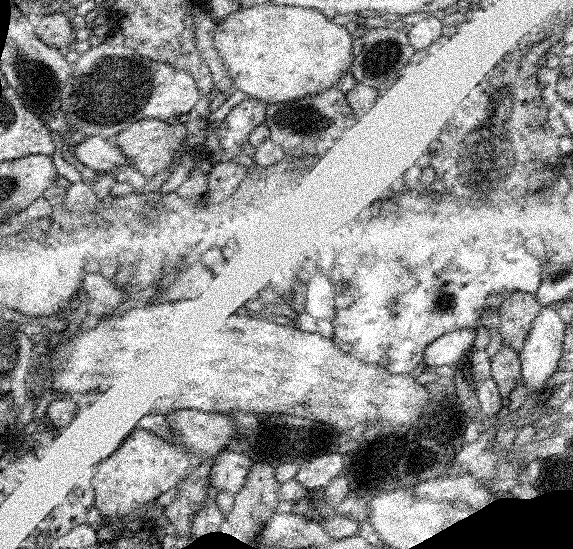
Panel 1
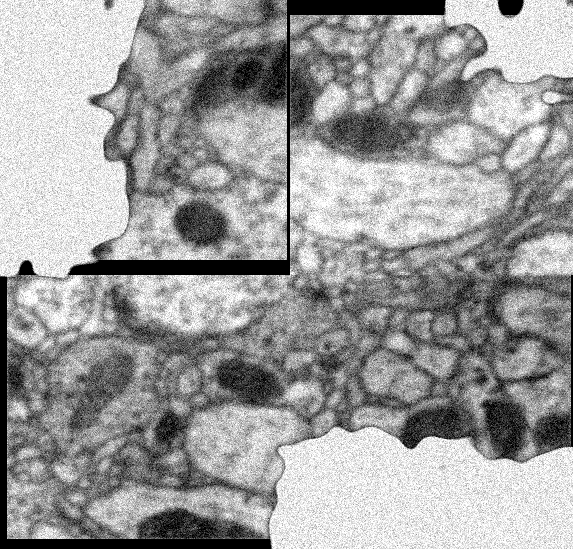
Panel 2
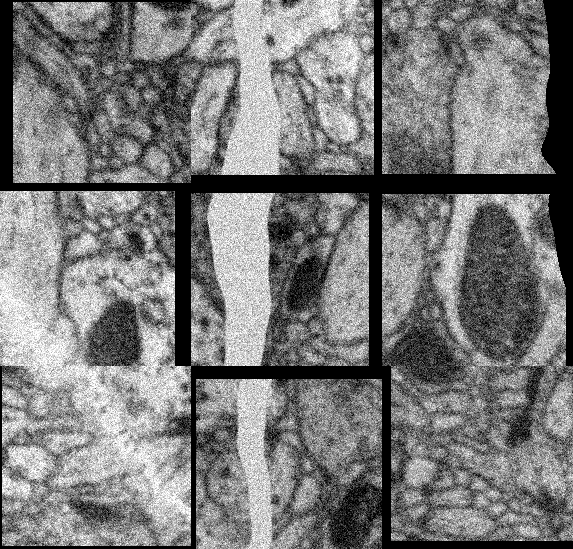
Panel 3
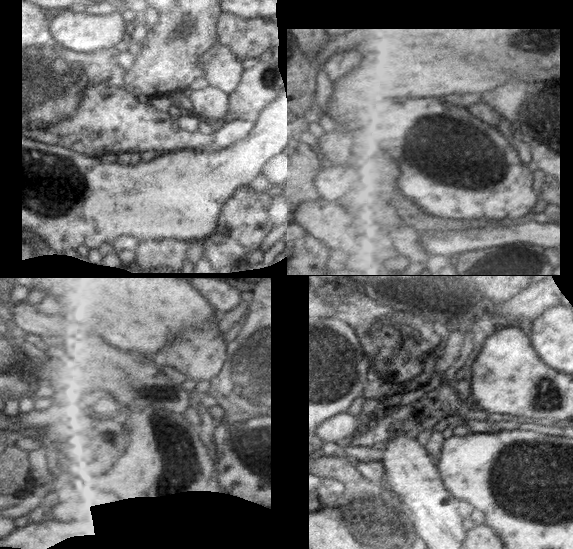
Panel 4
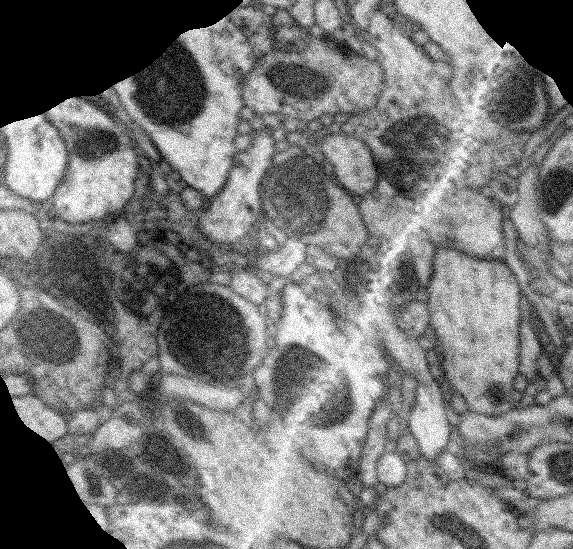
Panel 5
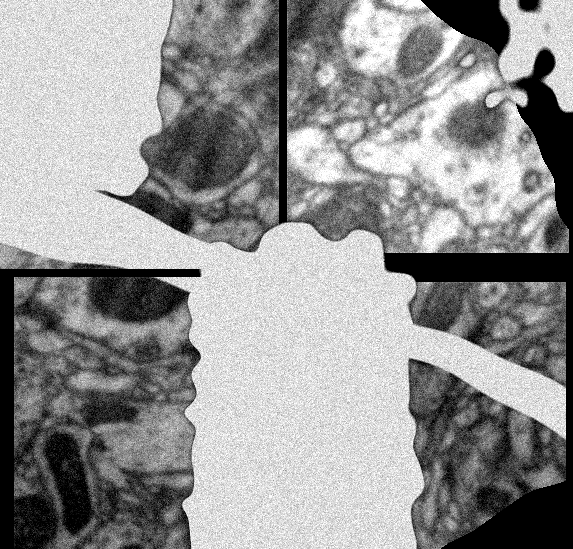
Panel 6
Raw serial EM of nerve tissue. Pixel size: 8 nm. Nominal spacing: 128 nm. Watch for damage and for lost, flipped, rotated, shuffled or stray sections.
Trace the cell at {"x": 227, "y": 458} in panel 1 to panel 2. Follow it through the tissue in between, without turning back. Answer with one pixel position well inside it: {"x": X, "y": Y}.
{"x": 414, "y": 84}

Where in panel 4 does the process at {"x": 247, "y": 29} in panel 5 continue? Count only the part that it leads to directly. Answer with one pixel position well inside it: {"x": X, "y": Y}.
{"x": 248, "y": 37}

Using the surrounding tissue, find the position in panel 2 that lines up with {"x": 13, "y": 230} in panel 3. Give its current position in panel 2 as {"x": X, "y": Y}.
{"x": 329, "y": 183}

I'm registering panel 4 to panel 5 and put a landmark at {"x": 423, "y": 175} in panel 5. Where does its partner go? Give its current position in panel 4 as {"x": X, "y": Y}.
{"x": 28, "y": 75}

